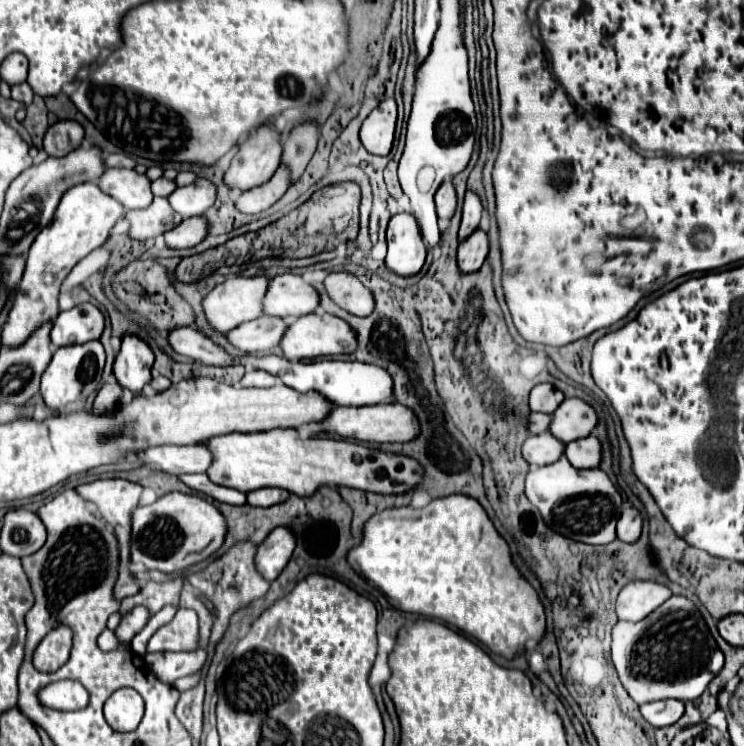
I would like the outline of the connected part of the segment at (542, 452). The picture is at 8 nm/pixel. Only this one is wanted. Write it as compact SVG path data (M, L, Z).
M543 432L537 436L529 436L523 444L523 458L531 466L553 464L559 456L563 456L565 444L559 442L551 432Z

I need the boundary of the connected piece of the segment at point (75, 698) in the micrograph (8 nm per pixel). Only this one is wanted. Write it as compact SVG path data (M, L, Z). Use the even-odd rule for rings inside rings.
M65 679L47 684L39 690L39 702L57 710L79 710L87 704L89 694L77 680Z

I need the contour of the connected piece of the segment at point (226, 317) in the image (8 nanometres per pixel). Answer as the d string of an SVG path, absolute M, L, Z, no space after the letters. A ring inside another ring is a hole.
M229 278L203 298L207 322L217 332L229 332L243 322L261 316L261 300L267 278Z

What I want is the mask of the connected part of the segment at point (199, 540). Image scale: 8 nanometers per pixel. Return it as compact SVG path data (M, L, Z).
M169 492L151 506L137 506L133 510L131 526L131 562L143 562L147 568L165 574L183 572L207 560L223 546L227 536L227 522L213 504L181 492Z

